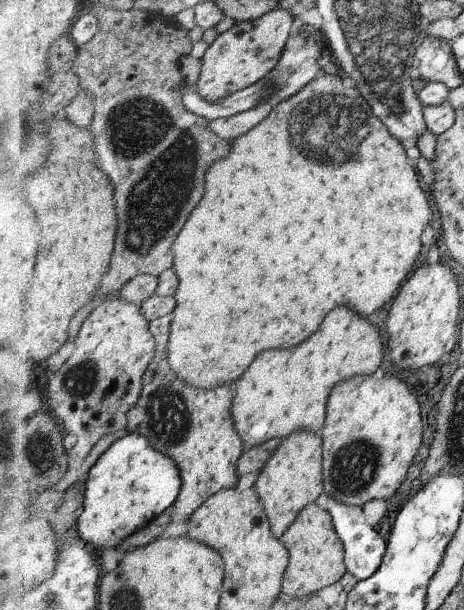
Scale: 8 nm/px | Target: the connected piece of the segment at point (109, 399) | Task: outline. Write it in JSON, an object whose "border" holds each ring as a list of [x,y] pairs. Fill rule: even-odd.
{"border":[[[126,298],[104,302],[84,321],[76,340],[76,351],[66,364],[55,374],[46,375],[46,394],[40,398],[44,398],[46,408],[52,408],[54,415],[66,425],[67,432],[76,435],[77,442],[69,450],[71,458],[85,459],[104,436],[129,426],[129,412],[141,401],[146,373],[157,356],[157,338],[151,329],[151,322],[143,307]]]}

